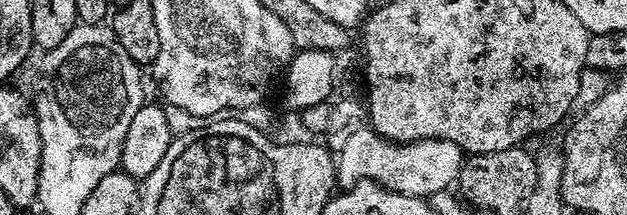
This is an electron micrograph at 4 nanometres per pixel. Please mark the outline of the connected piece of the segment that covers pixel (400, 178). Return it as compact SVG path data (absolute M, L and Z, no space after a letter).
M371 127L358 131L355 136L347 142L341 153L336 154L337 163L337 185L342 190L353 189L363 181L373 181L385 189L396 193L402 193L408 197L420 197L422 199L433 199L436 193L444 189L453 189L463 160L463 150L455 143L447 139L423 139L422 141L389 141L383 135L379 135Z

